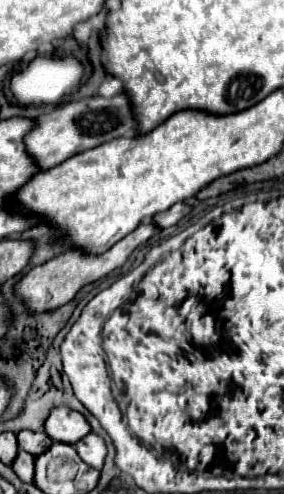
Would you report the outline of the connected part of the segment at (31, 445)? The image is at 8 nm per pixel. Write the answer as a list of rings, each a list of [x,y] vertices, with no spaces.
[[[21,431],[17,435],[17,441],[19,441],[19,449],[23,449],[35,457],[45,453],[45,449],[49,449],[49,445],[53,443],[49,439],[49,435],[43,431]]]

